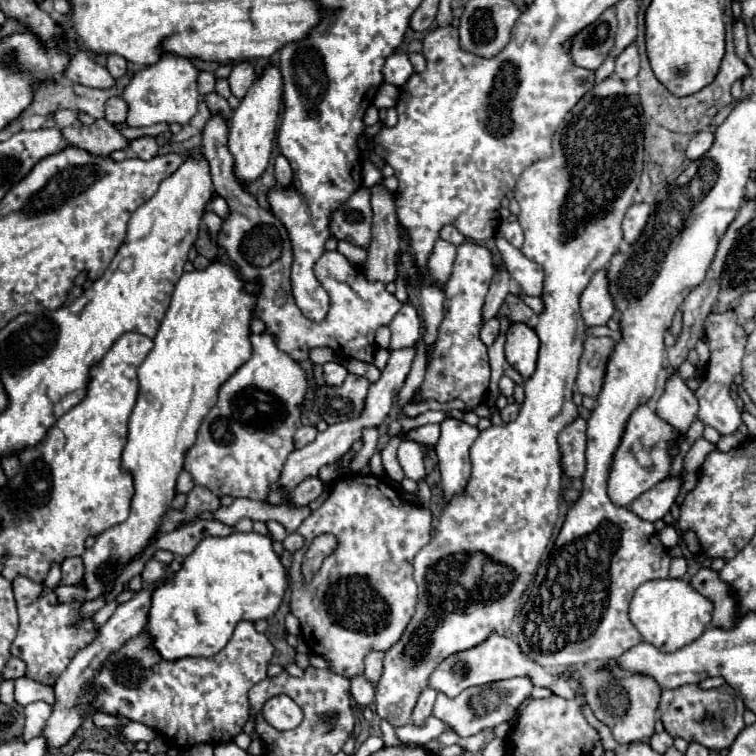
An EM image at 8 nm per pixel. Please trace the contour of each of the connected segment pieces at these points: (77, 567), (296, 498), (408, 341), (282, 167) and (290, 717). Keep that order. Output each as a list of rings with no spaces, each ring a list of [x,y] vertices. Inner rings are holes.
[[[72,557],[72,559],[66,559],[60,569],[62,569],[62,581],[60,583],[76,583],[82,577],[84,565],[82,565],[80,557]]]
[[[306,477],[300,485],[296,485],[296,489],[290,493],[290,501],[294,505],[308,505],[310,501],[318,499],[324,491],[324,483],[320,481],[320,477]]]
[[[410,303],[402,305],[402,309],[398,311],[398,315],[392,319],[392,323],[388,327],[392,331],[390,351],[414,347],[422,335],[422,321]]]
[[[284,155],[276,157],[274,173],[276,173],[276,181],[278,181],[280,187],[290,185],[290,181],[292,181],[292,169],[290,169],[290,163],[288,163],[288,159]]]
[[[278,695],[266,703],[264,717],[276,729],[292,729],[302,721],[302,709],[290,697]]]

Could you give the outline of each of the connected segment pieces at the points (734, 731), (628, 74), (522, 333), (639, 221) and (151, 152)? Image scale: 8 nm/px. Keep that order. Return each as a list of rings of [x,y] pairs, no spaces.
[[[682,685],[676,689],[664,689],[660,699],[660,719],[664,729],[672,737],[682,737],[684,741],[694,741],[706,749],[728,749],[744,725],[744,701],[730,689],[718,687],[702,691],[698,685]]]
[[[632,41],[618,57],[616,57],[616,69],[614,75],[622,81],[628,81],[636,77],[640,71],[640,55],[638,55],[638,45]]]
[[[512,323],[506,333],[506,361],[528,379],[534,373],[536,357],[538,357],[538,335],[526,323]]]
[[[632,203],[624,215],[622,221],[622,231],[624,231],[624,239],[636,241],[638,233],[642,233],[642,225],[646,225],[646,217],[652,213],[652,205],[648,203]]]
[[[140,137],[140,139],[130,141],[128,149],[134,153],[134,157],[146,161],[146,159],[152,159],[156,155],[158,145],[156,145],[156,141],[152,137]]]

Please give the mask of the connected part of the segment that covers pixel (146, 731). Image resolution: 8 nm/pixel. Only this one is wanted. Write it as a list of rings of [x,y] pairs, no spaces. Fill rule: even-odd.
[[[130,721],[128,725],[124,725],[124,727],[120,727],[120,729],[124,731],[124,737],[126,737],[128,741],[132,741],[132,743],[152,741],[152,739],[156,737],[156,731],[150,729],[148,725],[144,725],[144,723],[134,723],[134,721]]]

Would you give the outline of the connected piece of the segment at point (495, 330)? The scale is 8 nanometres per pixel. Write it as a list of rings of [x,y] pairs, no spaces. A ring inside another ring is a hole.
[[[494,317],[494,319],[490,319],[490,321],[486,321],[486,323],[482,325],[480,339],[482,339],[482,343],[484,343],[484,345],[488,345],[488,347],[490,347],[490,345],[496,341],[498,333],[500,333],[500,321],[498,321],[498,317]]]

